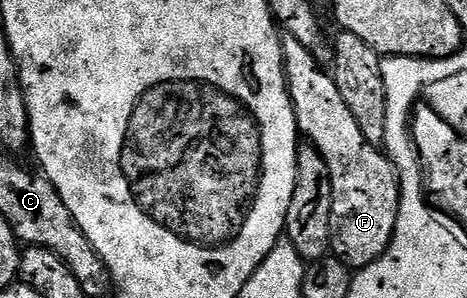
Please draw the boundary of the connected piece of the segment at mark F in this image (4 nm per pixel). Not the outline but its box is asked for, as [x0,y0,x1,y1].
[281,35,401,270]

